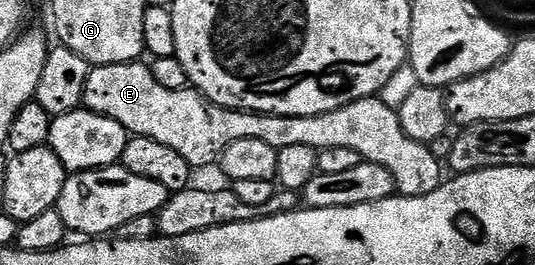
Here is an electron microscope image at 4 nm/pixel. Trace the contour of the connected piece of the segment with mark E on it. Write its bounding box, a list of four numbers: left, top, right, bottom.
[84,62,443,197]

